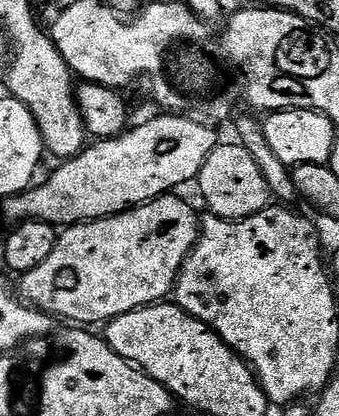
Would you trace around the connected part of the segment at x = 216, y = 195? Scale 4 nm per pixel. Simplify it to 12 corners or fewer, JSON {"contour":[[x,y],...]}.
{"contour":[[218,144],[199,178],[222,219],[254,217],[271,201],[259,163]]}

